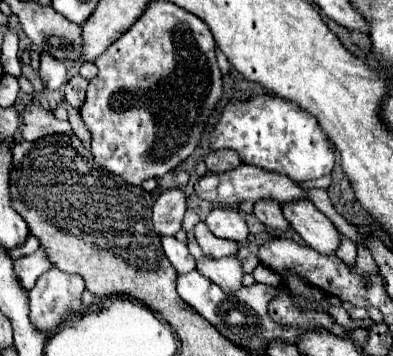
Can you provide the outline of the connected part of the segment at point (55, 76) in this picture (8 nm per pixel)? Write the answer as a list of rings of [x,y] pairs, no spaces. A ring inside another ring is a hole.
[[[48,52],[40,54],[42,66],[40,66],[40,78],[48,90],[60,90],[66,84],[66,66],[54,58]]]

